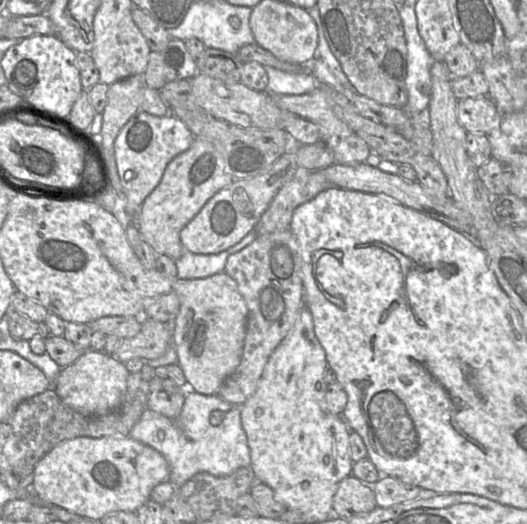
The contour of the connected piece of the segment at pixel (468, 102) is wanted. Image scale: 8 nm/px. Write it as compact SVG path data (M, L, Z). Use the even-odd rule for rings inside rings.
M489 96L458 100L457 116L467 132L490 135L500 127L502 113Z

